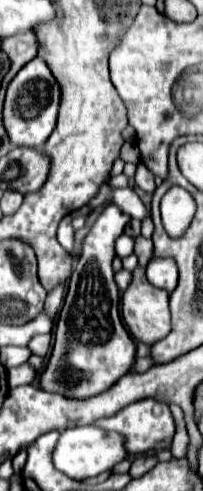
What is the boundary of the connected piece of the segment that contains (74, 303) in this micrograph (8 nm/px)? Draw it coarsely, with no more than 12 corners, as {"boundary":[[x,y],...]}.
{"boundary":[[109,205],[85,237],[43,391],[91,399],[133,367]]}

